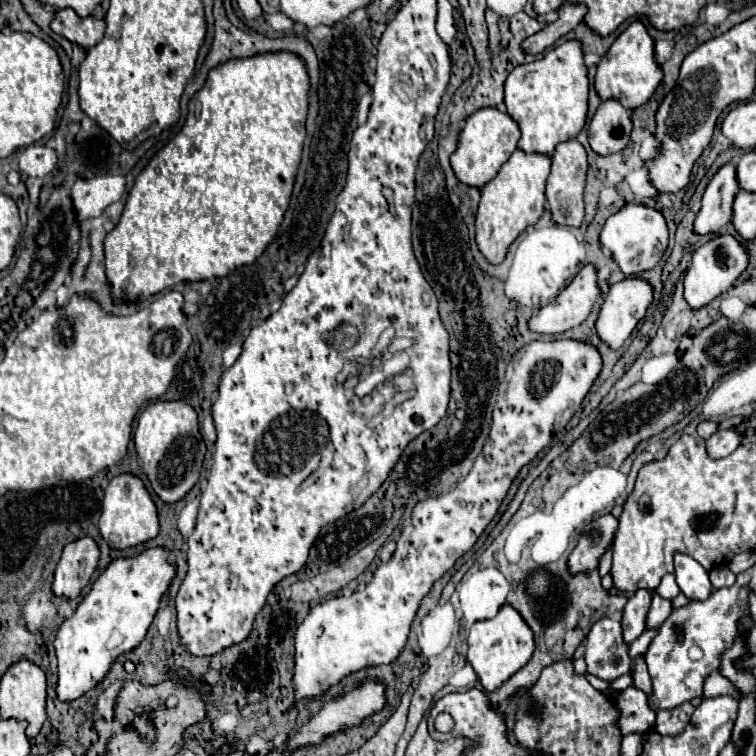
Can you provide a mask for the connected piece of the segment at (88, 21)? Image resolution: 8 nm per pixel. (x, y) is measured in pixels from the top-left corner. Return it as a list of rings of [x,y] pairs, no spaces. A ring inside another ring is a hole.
[[[63,8],[63,10],[57,10],[53,22],[51,22],[51,30],[63,38],[67,38],[69,42],[77,44],[79,48],[93,48],[103,32],[105,32],[105,22],[103,20],[97,20],[93,16],[89,18],[79,18],[71,8]]]

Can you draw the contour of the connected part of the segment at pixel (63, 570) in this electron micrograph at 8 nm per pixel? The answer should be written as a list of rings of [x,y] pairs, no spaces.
[[[83,536],[63,548],[61,560],[55,568],[53,592],[65,598],[77,598],[81,588],[89,582],[99,562],[99,546],[91,536]]]

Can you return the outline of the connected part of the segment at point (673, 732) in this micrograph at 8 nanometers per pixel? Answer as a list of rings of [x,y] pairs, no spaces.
[[[685,702],[673,710],[665,710],[665,712],[657,712],[657,722],[655,722],[655,730],[659,734],[669,734],[669,736],[677,736],[683,732],[683,728],[687,726],[691,714],[693,714],[693,706],[691,702]]]

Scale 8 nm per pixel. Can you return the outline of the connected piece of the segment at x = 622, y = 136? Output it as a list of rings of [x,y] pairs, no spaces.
[[[617,100],[601,102],[589,124],[589,144],[595,154],[609,156],[625,148],[631,132],[629,116],[631,112],[627,108],[621,108]]]

